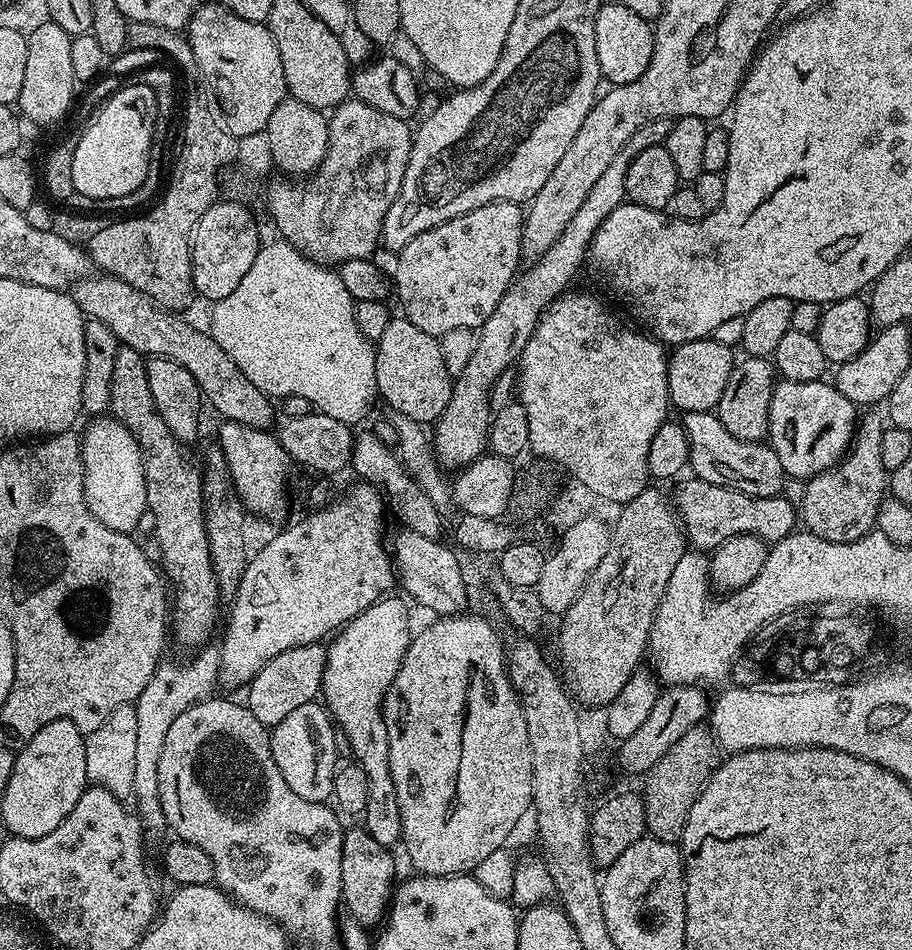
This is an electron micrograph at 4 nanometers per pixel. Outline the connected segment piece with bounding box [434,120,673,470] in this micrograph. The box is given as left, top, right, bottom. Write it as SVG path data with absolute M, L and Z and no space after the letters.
M655 120L646 122L642 130L638 130L626 141L626 146L618 150L618 155L610 166L606 166L606 171L594 182L593 189L586 196L586 202L582 202L582 207L570 218L566 230L550 246L550 250L535 261L533 268L526 272L521 271L512 285L502 294L502 302L494 306L494 314L486 318L486 322L478 329L478 339L474 346L474 354L462 370L462 374L455 377L450 394L450 402L446 410L440 415L440 419L435 423L436 434L434 432L434 447L436 459L445 469L456 468L463 470L468 465L473 464L480 456L485 455L489 447L488 433L492 427L494 415L494 403L492 404L492 387L496 384L496 379L507 370L508 367L515 365L520 359L522 350L526 350L526 342L536 329L536 323L540 321L544 311L552 305L552 301L559 296L563 296L568 284L576 276L576 271L585 267L588 259L588 247L596 234L598 228L602 226L614 210L618 210L620 204L625 203L628 191L626 190L626 174L630 170L630 162L642 150L659 148L664 143L664 139L670 134L673 121Z

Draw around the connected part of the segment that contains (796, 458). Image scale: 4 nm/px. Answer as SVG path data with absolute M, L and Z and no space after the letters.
M821 378L814 382L790 382L781 379L770 398L767 439L772 445L778 462L782 462L785 477L793 480L809 481L826 470L835 468L848 455L858 427L858 408L851 404L846 394L839 392L835 383Z

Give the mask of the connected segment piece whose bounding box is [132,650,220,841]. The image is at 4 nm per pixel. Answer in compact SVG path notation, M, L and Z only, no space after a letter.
M197 651L193 655L197 656L189 664L161 663L134 705L138 714L138 738L134 741L132 796L136 800L134 811L140 817L140 825L144 827L149 841L158 839L160 831L168 828L158 794L158 762L162 759L162 742L166 738L166 730L170 730L170 722L174 722L174 718L178 718L178 714L182 714L191 704L209 699L213 695L212 687L218 684L219 655L215 651L204 651Z

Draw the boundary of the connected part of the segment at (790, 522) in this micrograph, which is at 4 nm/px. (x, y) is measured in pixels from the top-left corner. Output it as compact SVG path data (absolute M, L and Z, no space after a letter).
M688 478L688 481L674 495L674 507L684 525L687 543L696 550L715 550L726 538L734 538L738 534L754 534L758 538L775 542L792 535L798 528L798 508L787 495L781 494L770 498L754 498L750 494L742 494L726 486L714 486L714 482Z

